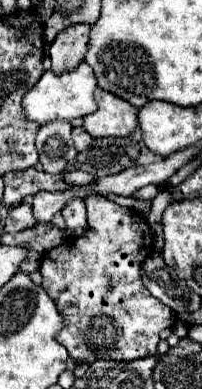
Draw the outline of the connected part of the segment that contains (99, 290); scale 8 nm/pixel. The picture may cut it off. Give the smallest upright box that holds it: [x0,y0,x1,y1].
[43,195,175,365]

